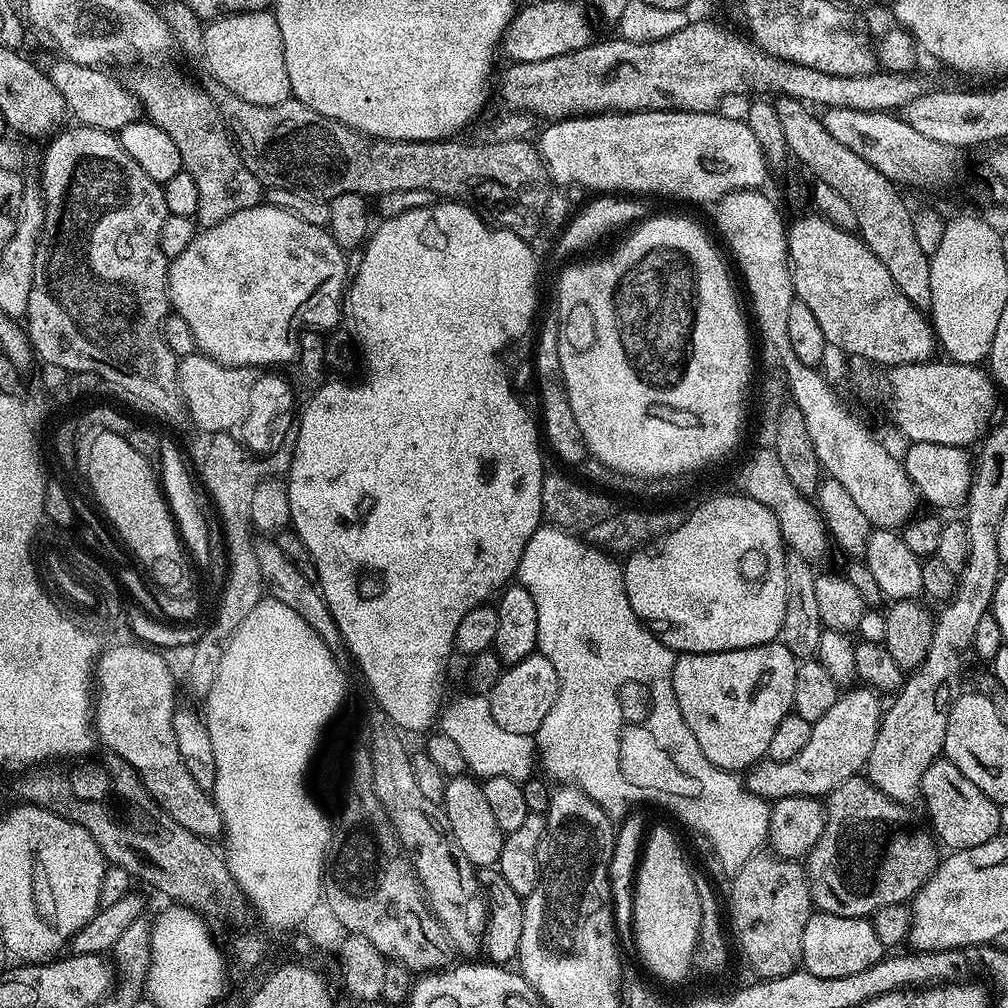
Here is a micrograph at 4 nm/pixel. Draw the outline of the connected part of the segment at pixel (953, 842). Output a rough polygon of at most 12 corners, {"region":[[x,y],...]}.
{"region":[[937,758],[921,795],[945,849],[1001,831],[1000,805]]}

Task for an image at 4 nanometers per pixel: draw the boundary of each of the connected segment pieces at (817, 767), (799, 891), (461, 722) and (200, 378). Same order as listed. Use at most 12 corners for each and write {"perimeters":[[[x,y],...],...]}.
{"perimeters":[[[867,686],[841,695],[792,760],[746,787],[775,802],[827,797],[865,771],[882,715]],[[775,854],[731,877],[728,908],[764,980],[801,967],[808,873]],[[487,697],[448,703],[439,733],[477,777],[524,781],[535,741],[501,730]],[[179,357],[179,399],[205,434],[232,432],[257,373]]]}

